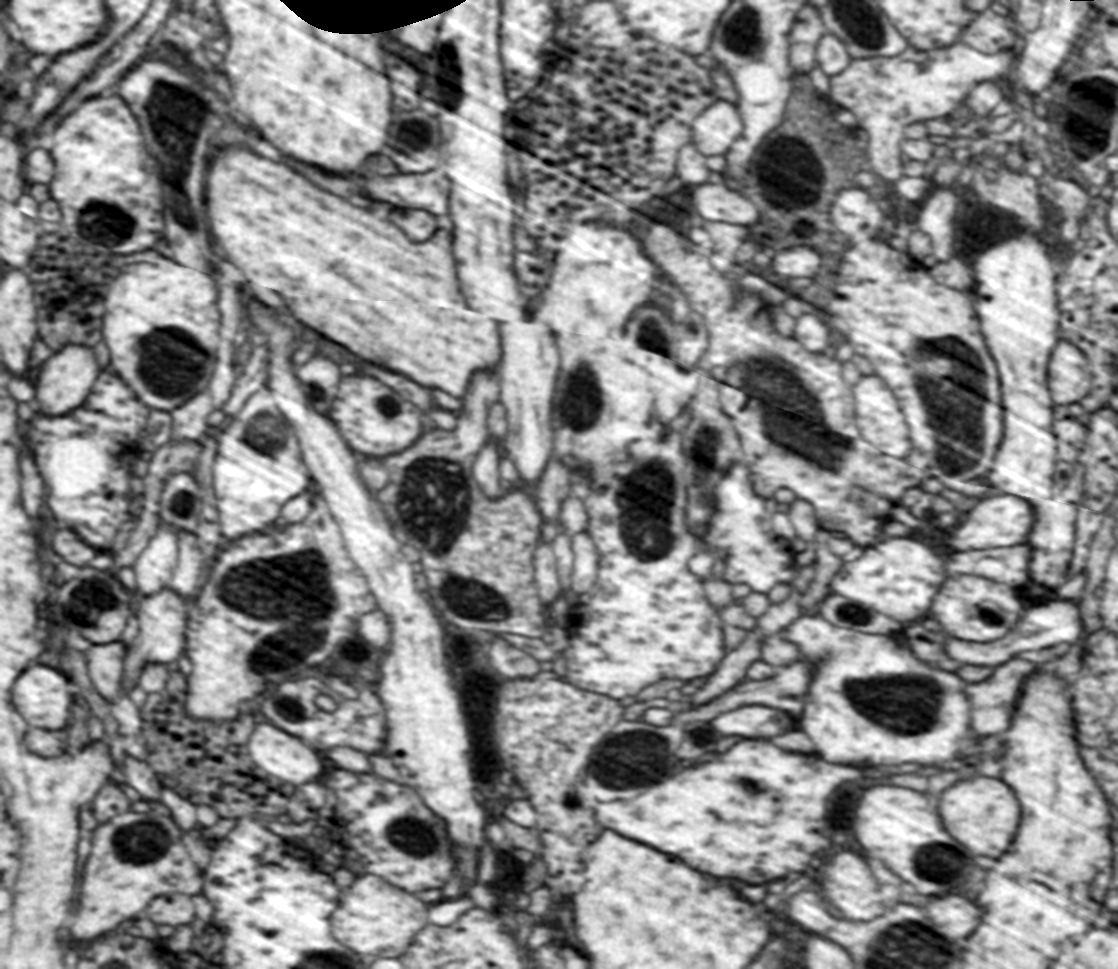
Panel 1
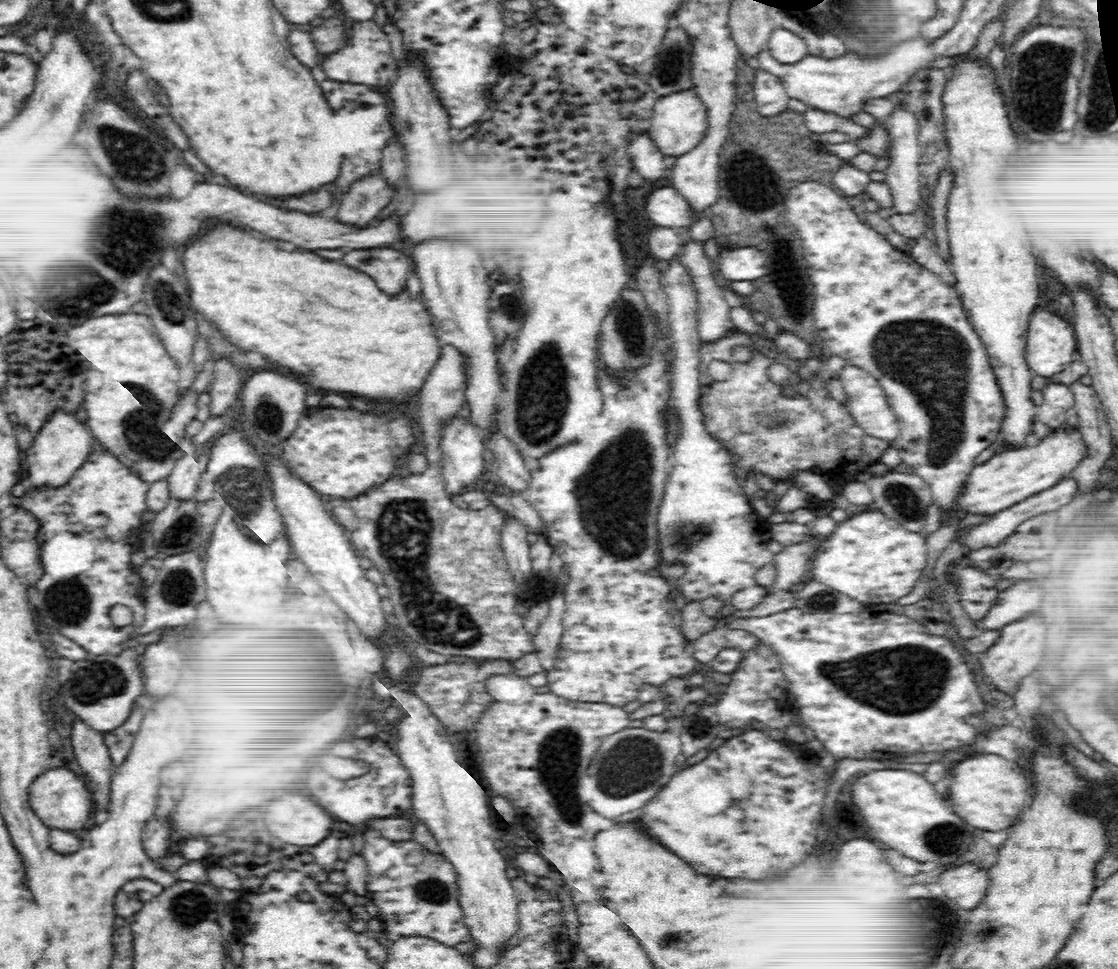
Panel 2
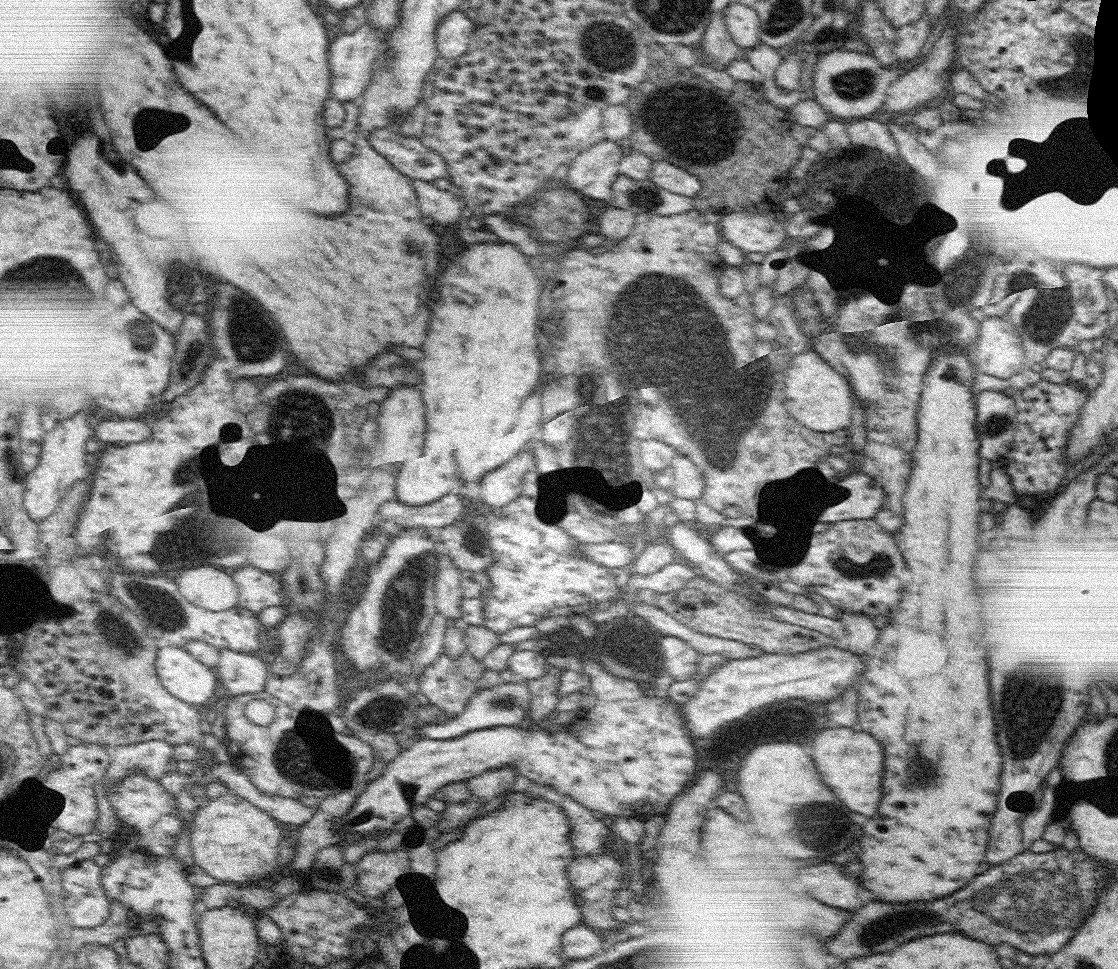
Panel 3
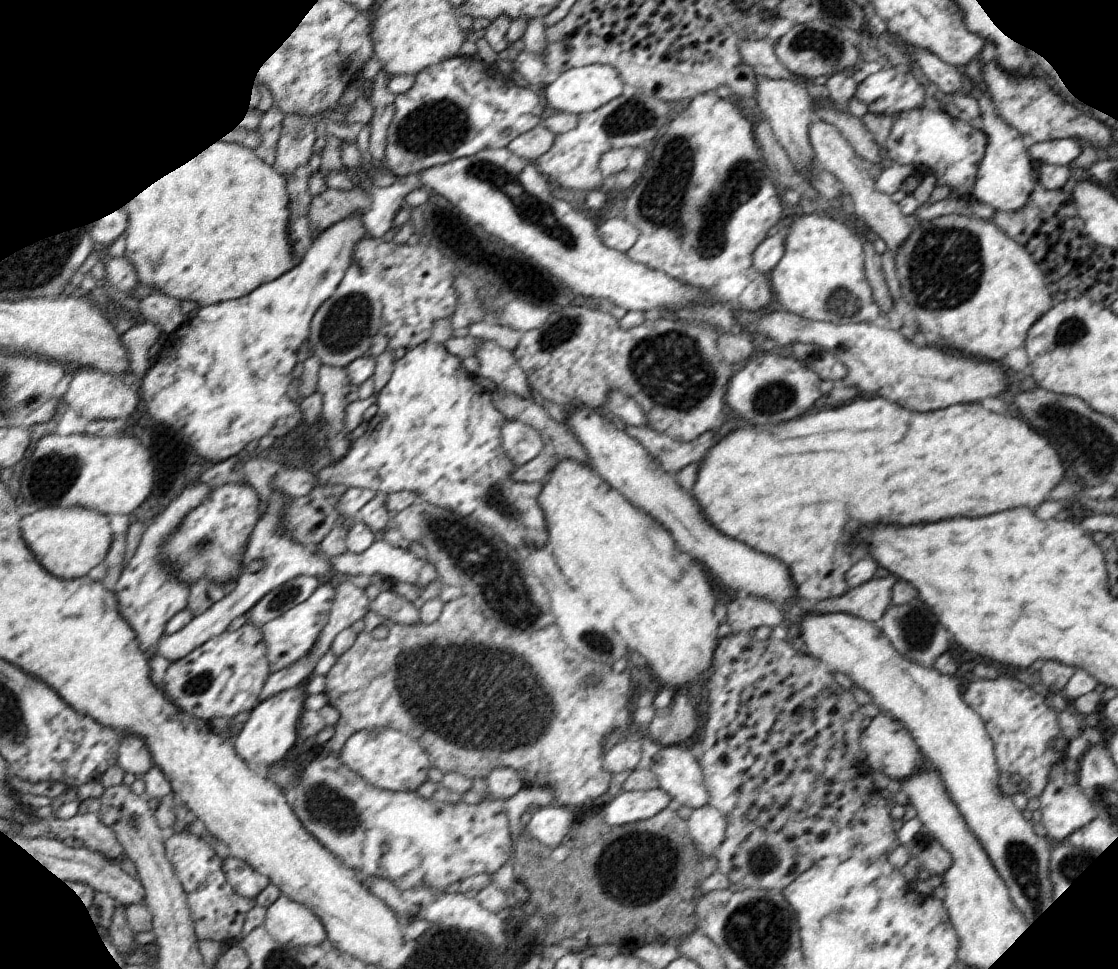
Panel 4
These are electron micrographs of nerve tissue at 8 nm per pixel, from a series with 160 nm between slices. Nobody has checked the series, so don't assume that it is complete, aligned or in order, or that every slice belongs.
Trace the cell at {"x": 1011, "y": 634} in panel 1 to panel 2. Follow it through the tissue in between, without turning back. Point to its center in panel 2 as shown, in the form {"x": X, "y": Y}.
{"x": 1025, "y": 599}

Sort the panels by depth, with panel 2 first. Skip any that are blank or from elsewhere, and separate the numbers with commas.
2, 1, 4, 3

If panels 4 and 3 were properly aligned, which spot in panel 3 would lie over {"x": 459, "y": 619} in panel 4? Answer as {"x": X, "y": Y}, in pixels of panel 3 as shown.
{"x": 669, "y": 423}

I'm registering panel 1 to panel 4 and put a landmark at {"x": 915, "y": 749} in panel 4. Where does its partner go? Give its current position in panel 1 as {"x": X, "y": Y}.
{"x": 498, "y": 50}

